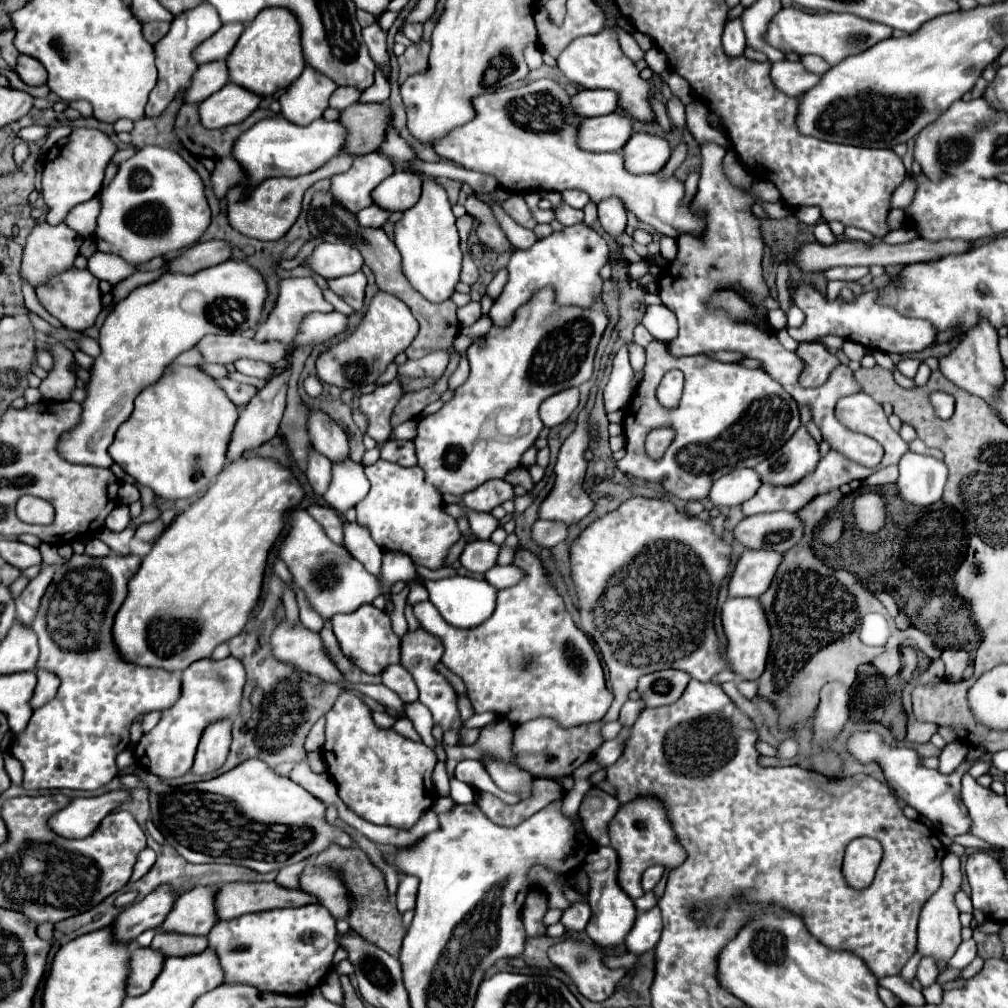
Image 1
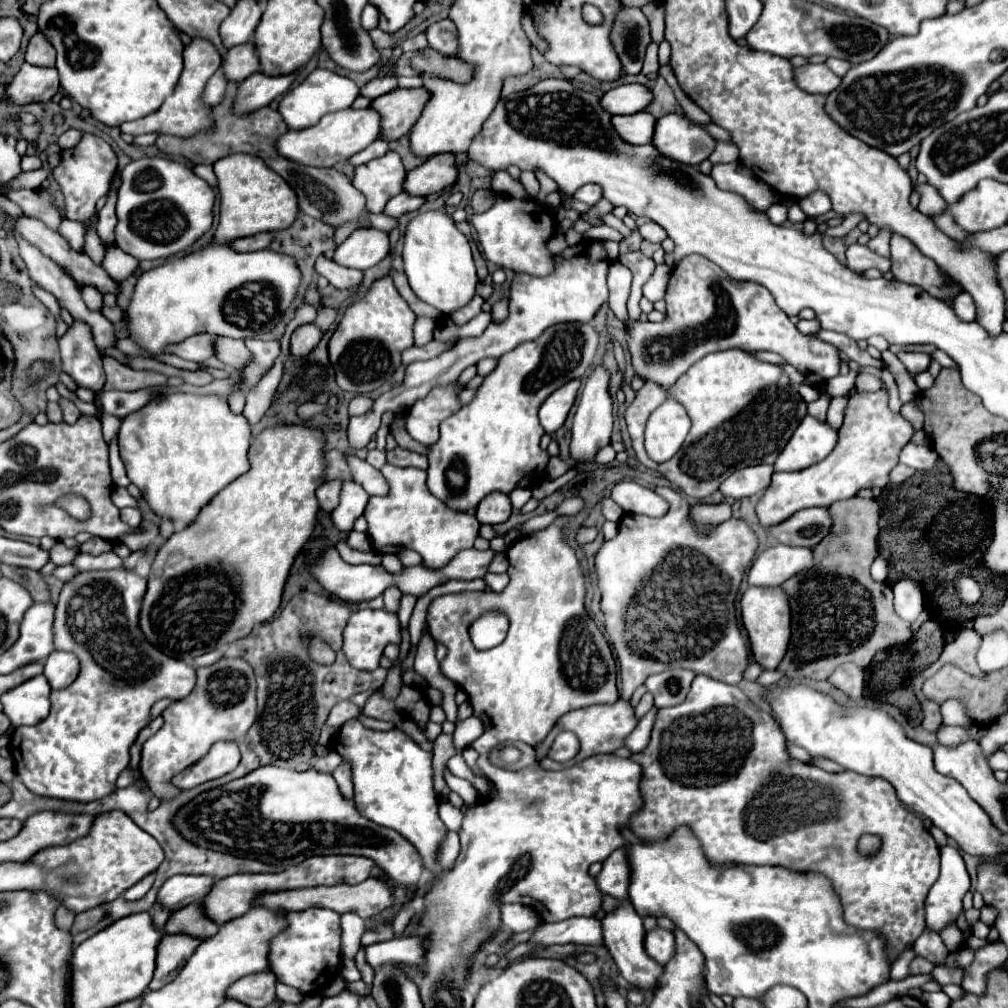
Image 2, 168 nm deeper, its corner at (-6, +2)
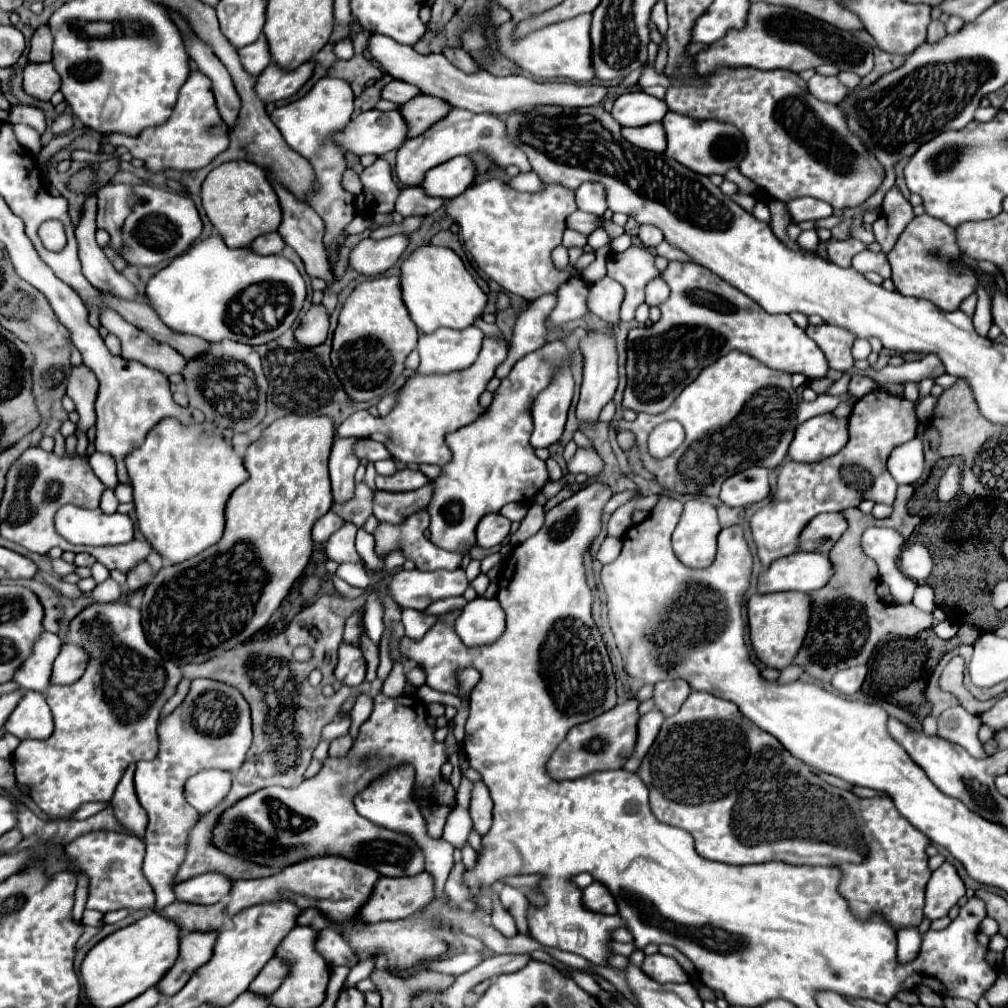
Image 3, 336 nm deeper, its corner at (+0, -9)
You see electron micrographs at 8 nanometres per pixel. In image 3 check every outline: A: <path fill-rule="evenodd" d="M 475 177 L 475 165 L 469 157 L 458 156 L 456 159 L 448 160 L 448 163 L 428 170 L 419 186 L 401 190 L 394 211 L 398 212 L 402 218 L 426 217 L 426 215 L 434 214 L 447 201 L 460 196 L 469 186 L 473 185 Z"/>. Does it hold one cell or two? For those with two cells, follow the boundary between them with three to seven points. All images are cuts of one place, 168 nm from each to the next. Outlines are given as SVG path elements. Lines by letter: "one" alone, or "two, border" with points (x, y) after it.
A: two, border (418, 187), (427, 195), (440, 197), (446, 201)

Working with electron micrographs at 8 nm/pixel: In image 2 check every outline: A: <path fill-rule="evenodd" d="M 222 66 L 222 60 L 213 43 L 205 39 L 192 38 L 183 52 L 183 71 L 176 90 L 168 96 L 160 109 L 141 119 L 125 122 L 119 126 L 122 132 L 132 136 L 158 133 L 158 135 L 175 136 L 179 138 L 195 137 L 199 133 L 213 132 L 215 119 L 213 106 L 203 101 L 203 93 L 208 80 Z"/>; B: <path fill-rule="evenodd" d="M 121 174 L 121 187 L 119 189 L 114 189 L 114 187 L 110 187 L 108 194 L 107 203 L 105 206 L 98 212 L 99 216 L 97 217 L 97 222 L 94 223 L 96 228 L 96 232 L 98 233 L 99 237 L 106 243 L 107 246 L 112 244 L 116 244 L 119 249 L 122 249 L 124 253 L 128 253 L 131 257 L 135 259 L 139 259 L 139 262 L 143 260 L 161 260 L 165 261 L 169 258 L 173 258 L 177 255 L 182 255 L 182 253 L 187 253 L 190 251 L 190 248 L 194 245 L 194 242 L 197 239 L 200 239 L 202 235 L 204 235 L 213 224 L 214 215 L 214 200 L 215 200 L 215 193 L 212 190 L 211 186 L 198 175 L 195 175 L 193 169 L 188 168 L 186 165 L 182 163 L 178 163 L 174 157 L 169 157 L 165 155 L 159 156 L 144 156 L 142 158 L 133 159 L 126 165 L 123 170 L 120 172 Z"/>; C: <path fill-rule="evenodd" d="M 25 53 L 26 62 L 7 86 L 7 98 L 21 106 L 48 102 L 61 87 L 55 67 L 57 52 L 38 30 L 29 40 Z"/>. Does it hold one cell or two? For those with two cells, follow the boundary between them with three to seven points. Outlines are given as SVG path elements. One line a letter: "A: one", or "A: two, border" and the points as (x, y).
A: one
B: two, border (117, 189), (117, 198), (114, 206), (117, 217), (117, 223), (114, 227), (115, 243)
C: two, border (26, 62), (38, 66), (54, 66)

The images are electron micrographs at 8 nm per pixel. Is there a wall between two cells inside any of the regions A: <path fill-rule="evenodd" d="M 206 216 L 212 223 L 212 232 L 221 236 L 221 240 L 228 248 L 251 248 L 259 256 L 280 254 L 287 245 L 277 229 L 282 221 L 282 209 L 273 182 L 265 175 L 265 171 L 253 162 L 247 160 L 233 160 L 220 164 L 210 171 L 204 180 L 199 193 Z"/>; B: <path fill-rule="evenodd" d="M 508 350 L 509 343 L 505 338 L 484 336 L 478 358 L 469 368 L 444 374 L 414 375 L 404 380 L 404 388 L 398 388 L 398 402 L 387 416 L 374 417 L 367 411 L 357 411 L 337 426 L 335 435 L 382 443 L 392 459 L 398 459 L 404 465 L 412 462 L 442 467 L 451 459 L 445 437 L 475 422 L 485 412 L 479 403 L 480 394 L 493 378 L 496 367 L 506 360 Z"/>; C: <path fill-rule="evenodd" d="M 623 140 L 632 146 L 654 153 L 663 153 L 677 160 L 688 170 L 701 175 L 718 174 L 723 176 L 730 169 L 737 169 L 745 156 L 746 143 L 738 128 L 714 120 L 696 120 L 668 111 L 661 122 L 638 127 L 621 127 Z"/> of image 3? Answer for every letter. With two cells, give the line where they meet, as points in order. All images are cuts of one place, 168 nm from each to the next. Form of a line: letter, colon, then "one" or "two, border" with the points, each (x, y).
A: two, border (277, 231), (260, 234), (249, 246)
B: one
C: two, border (661, 122), (666, 141), (663, 152)

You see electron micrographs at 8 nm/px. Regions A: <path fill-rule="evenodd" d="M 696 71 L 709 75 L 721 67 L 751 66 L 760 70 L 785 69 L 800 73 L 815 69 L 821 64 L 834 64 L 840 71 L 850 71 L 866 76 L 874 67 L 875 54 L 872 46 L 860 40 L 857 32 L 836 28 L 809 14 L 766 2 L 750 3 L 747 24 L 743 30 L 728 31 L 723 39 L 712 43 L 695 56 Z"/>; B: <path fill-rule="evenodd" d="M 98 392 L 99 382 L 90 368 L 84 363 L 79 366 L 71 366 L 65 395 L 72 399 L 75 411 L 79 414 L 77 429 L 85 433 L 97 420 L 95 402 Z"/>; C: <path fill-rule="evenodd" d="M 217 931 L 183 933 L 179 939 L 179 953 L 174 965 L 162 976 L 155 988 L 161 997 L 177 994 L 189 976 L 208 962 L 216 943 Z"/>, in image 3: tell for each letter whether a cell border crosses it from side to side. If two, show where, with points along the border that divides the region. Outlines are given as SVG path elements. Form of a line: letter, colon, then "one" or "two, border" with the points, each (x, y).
A: one
B: one
C: one

